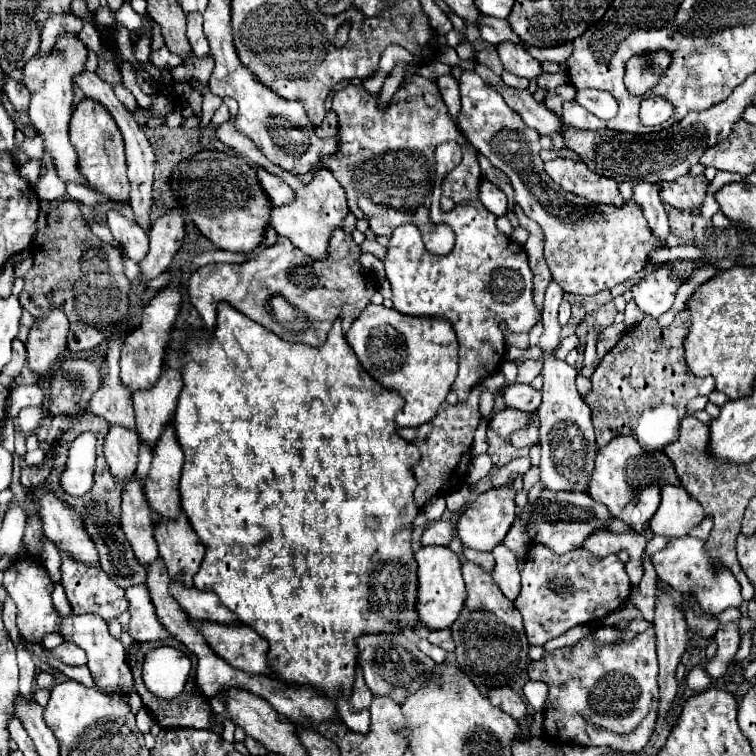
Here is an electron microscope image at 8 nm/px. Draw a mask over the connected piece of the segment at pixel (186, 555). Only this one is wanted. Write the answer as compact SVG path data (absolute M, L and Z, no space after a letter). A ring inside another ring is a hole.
M180 514L176 522L160 518L160 524L154 528L154 536L170 578L182 580L184 586L194 586L192 578L204 558L204 546L192 530L188 518L184 514Z

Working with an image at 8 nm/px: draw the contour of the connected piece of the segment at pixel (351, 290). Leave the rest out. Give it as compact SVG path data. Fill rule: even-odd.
M336 228L330 236L330 256L324 260L314 260L306 256L290 240L280 236L278 242L272 248L262 250L256 260L248 260L242 264L206 264L198 268L188 280L188 296L206 326L216 324L216 306L220 300L226 300L250 320L272 330L276 336L288 342L318 346L318 342L322 342L330 332L336 318L342 318L342 322L350 326L354 318L360 316L360 312L370 304L370 298L374 294L374 286L368 286L370 280L372 276L360 264L360 246L354 244L352 236L346 234L342 228Z

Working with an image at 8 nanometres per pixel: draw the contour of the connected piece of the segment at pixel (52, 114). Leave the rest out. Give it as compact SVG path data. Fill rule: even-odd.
M66 34L54 44L50 56L46 56L46 58L34 56L24 66L22 82L32 94L32 102L30 102L30 110L28 110L30 122L38 130L38 134L42 136L44 150L54 162L56 174L64 182L74 182L74 184L88 186L84 176L80 174L80 168L78 168L76 150L68 140L68 122L70 122L72 98L74 98L74 94L72 94L72 88L74 88L72 86L72 78L84 70L84 64L86 64L86 46L74 34ZM58 52L62 52L62 56L58 56Z

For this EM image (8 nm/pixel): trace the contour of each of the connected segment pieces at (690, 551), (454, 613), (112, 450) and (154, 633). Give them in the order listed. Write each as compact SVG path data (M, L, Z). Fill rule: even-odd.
M692 536L676 538L664 550L656 552L651 559L659 579L664 580L666 584L670 584L674 590L678 590L682 594L698 596L702 610L708 614L718 616L728 606L738 608L744 602L744 598L740 594L740 584L732 578L730 570L714 572L708 552L704 550L704 542L698 538L692 538Z
M422 546L414 560L418 562L418 596L416 596L416 612L418 622L430 630L442 630L450 628L452 622L458 618L462 606L464 606L464 580L460 572L460 558L450 548L438 548L438 546Z
M116 426L106 434L104 456L112 476L120 486L124 486L136 474L138 446L138 434L128 428Z
M132 586L126 590L126 598L130 602L130 624L128 634L144 644L144 642L156 642L156 640L168 640L170 634L164 626L160 626L160 620L156 616L156 610L150 600L150 592L146 586Z

